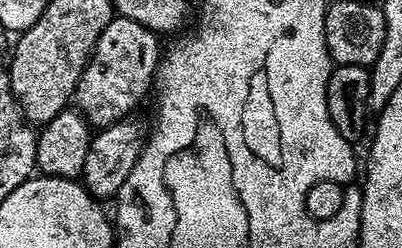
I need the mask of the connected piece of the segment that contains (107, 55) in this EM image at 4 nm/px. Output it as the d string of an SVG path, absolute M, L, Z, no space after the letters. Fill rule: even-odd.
M113 16L106 31L102 31L74 90L75 108L83 113L89 126L107 127L125 120L131 114L128 112L147 95L148 84L152 76L154 81L162 61L160 45L156 41L159 41L157 34L142 23L129 17Z

